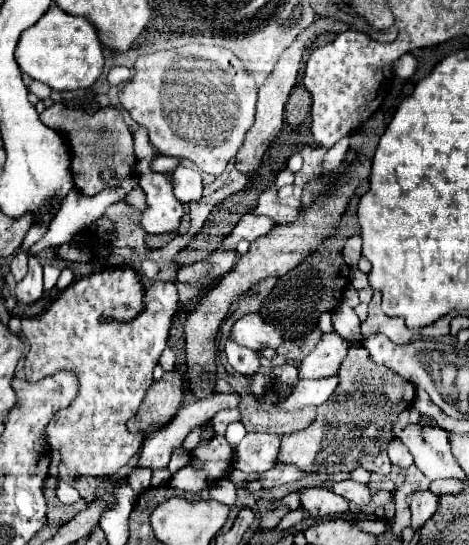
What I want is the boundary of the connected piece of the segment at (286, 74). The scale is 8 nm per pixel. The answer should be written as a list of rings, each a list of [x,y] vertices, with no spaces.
[[[317,19],[313,25],[309,25],[309,27],[295,39],[295,43],[293,43],[291,47],[287,47],[287,49],[281,53],[281,57],[279,57],[279,61],[277,61],[273,73],[271,73],[271,75],[267,77],[267,81],[259,87],[259,101],[257,101],[255,123],[253,123],[253,127],[249,129],[247,139],[245,139],[245,143],[243,143],[243,161],[239,163],[243,173],[251,173],[251,171],[255,171],[255,169],[259,167],[265,149],[269,147],[269,143],[271,143],[271,141],[277,137],[277,133],[281,131],[281,127],[283,127],[285,103],[287,103],[287,97],[289,97],[291,89],[293,89],[295,83],[297,83],[299,63],[301,63],[303,51],[309,47],[309,41],[311,41],[313,37],[321,35],[321,33],[343,33],[343,31],[347,31],[347,29],[349,29],[347,23],[337,23],[335,19]]]

